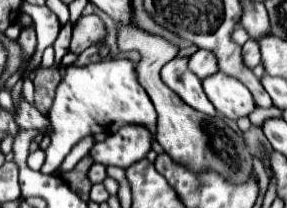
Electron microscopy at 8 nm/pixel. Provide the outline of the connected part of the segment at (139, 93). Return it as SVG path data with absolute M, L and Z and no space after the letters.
M99 60L83 68L65 66L63 72L65 74L61 84L57 86L55 102L49 110L51 144L45 150L45 164L41 166L43 174L53 174L61 166L69 150L85 136L98 133L113 134L127 124L143 128L147 126L151 132L155 132L157 112L147 92L139 86L135 76L135 64L131 60Z

